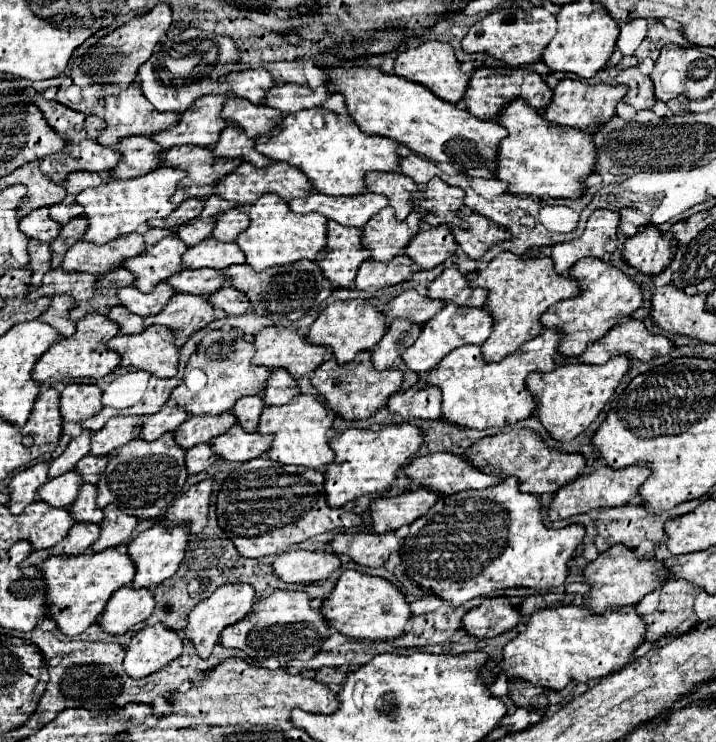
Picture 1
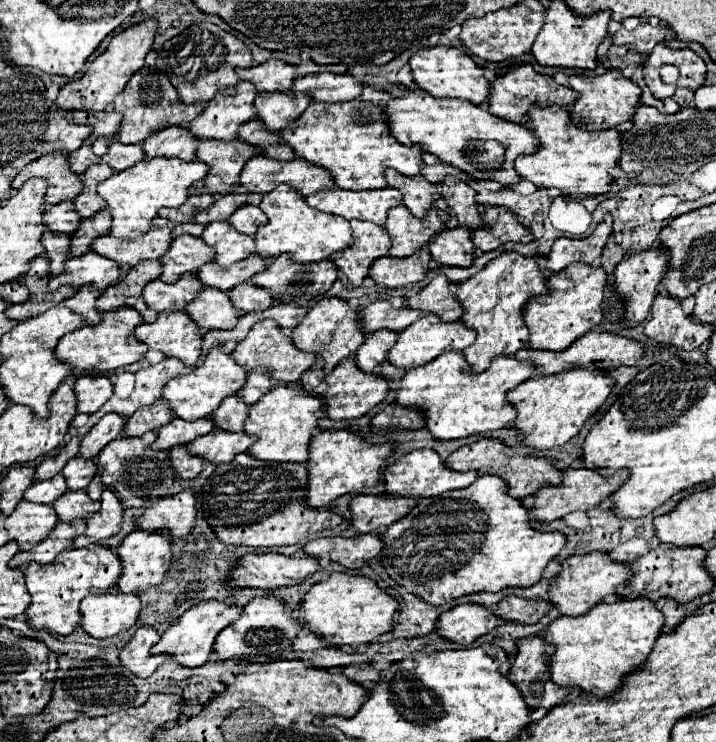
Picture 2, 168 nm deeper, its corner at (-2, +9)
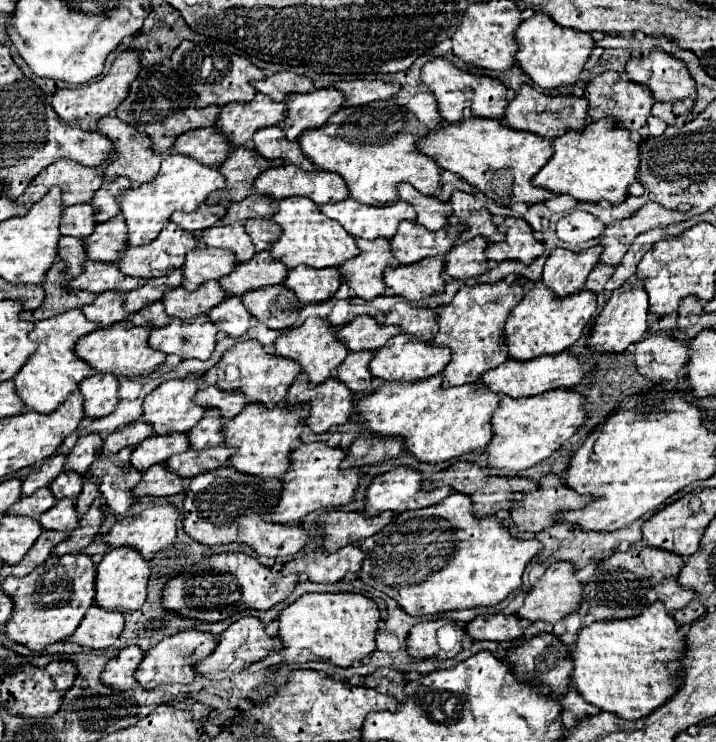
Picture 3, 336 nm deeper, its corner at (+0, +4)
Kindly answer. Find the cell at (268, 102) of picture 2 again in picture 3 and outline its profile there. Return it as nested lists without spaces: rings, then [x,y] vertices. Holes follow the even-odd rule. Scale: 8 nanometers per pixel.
[[[321,88],[307,94],[289,94],[285,98],[285,120],[281,128],[287,140],[297,140],[307,128],[319,128],[343,106],[343,94],[335,88]]]

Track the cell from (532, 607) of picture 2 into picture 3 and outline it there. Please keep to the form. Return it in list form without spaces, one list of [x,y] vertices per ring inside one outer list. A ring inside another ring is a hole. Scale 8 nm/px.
[[[481,614],[465,626],[473,640],[515,640],[523,636],[523,620],[515,614]]]

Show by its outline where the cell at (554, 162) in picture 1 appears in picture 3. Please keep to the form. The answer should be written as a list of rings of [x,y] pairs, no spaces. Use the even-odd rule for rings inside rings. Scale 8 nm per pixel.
[[[603,118],[603,120],[587,124],[583,130],[577,130],[577,132],[567,130],[565,134],[557,136],[553,140],[553,158],[535,174],[531,184],[545,188],[553,194],[569,194],[575,200],[619,204],[627,196],[627,186],[635,180],[637,166],[639,166],[639,142],[633,142],[627,130],[615,128],[615,122],[611,118]]]

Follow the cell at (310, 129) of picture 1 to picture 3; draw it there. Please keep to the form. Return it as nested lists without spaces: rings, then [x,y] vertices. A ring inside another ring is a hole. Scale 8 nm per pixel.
[[[393,100],[387,102],[387,106],[383,102],[373,102],[367,106],[337,110],[319,130],[305,130],[299,136],[299,146],[315,168],[337,172],[345,180],[353,200],[383,206],[397,200],[395,186],[399,182],[409,182],[421,194],[435,196],[435,190],[441,184],[441,168],[433,158],[415,150],[415,142],[427,134],[427,130],[425,124]]]

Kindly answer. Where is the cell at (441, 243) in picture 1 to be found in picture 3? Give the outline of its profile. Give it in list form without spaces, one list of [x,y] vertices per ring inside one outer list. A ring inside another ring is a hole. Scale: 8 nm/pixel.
[[[475,236],[469,242],[457,244],[455,250],[449,250],[445,256],[445,272],[455,280],[467,280],[471,276],[479,276],[487,272],[487,258],[483,254],[487,246],[487,238]]]

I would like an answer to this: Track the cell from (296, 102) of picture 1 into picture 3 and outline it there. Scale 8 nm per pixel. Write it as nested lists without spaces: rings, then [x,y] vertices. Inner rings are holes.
[[[341,80],[341,82],[333,82],[333,88],[337,88],[339,92],[343,92],[343,106],[363,106],[369,104],[373,100],[383,100],[383,98],[391,98],[393,94],[397,94],[399,86],[397,84],[387,84],[381,80]]]

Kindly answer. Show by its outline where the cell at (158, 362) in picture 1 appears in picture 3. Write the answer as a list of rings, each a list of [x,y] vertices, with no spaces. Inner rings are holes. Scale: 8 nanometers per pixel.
[[[207,316],[191,318],[187,322],[173,318],[167,326],[151,330],[149,346],[163,354],[207,360],[215,350],[215,336],[217,328]]]

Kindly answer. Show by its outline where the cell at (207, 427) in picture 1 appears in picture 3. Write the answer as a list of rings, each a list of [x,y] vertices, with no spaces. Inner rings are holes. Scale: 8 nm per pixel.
[[[153,434],[147,440],[143,440],[139,446],[135,446],[131,454],[131,466],[137,470],[147,470],[153,464],[165,462],[169,456],[185,452],[189,448],[189,436],[187,434]]]

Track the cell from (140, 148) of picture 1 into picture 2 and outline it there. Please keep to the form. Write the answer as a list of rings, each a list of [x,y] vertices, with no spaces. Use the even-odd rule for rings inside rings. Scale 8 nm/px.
[[[169,127],[163,133],[153,133],[153,137],[145,139],[143,149],[147,159],[155,157],[179,157],[183,161],[195,161],[197,137],[189,133],[185,127]]]

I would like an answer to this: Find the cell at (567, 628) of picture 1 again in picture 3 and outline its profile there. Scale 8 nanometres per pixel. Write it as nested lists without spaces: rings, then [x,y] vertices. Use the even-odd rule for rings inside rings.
[[[653,602],[635,618],[593,622],[579,630],[571,650],[573,672],[569,684],[599,710],[637,720],[667,702],[679,686],[679,652],[683,634],[665,610],[663,602]]]

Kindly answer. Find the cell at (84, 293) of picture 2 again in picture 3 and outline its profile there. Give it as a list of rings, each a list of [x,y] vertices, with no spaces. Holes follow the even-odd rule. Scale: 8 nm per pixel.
[[[105,290],[103,294],[95,296],[93,304],[81,306],[79,310],[85,314],[87,320],[93,320],[101,328],[107,328],[115,322],[127,320],[127,312],[123,310],[123,300],[125,300],[125,292]]]

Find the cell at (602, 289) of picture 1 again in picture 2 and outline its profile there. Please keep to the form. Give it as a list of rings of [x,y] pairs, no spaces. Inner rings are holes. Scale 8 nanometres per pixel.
[[[569,265],[565,273],[553,273],[547,279],[549,295],[537,295],[523,307],[523,319],[529,329],[529,347],[547,351],[565,351],[575,339],[597,327],[603,319],[603,291],[607,273],[601,267]]]

